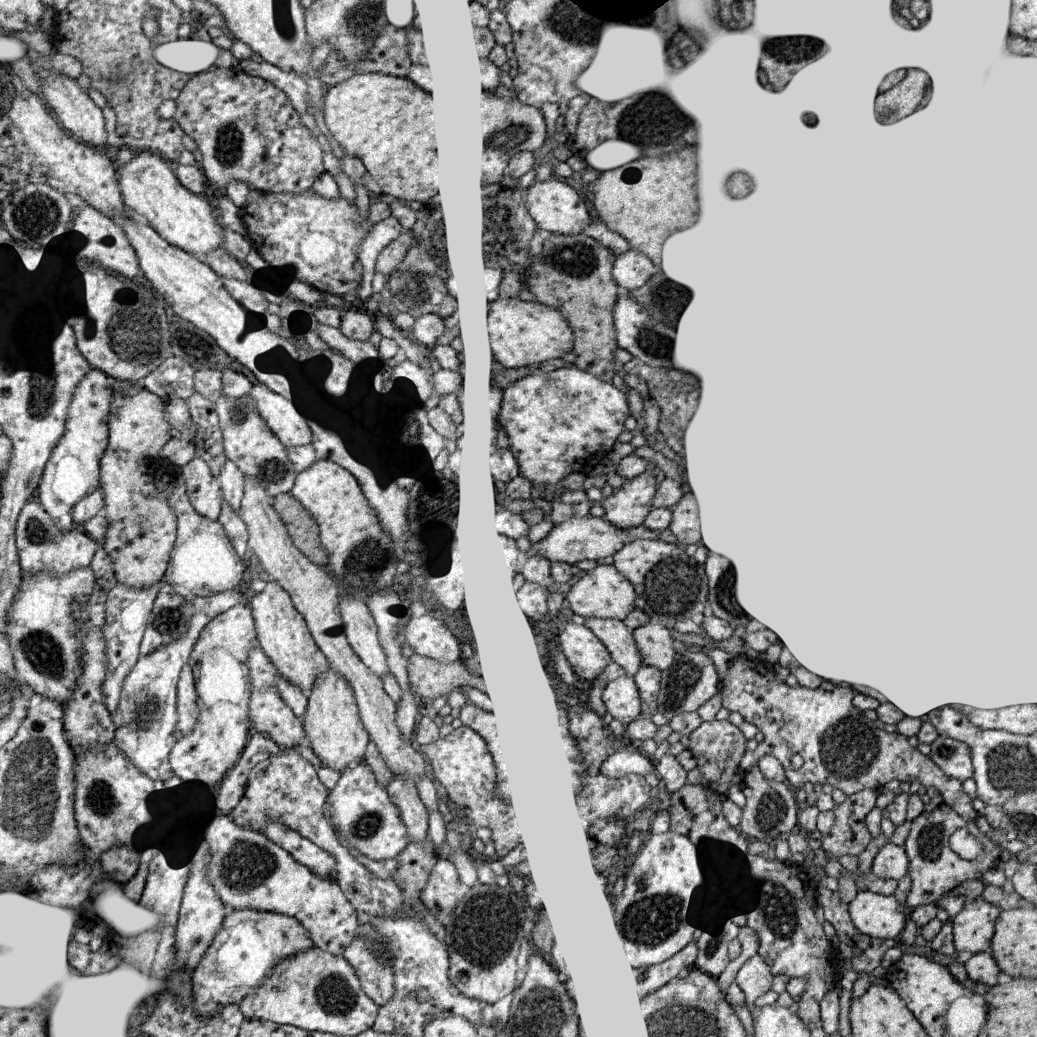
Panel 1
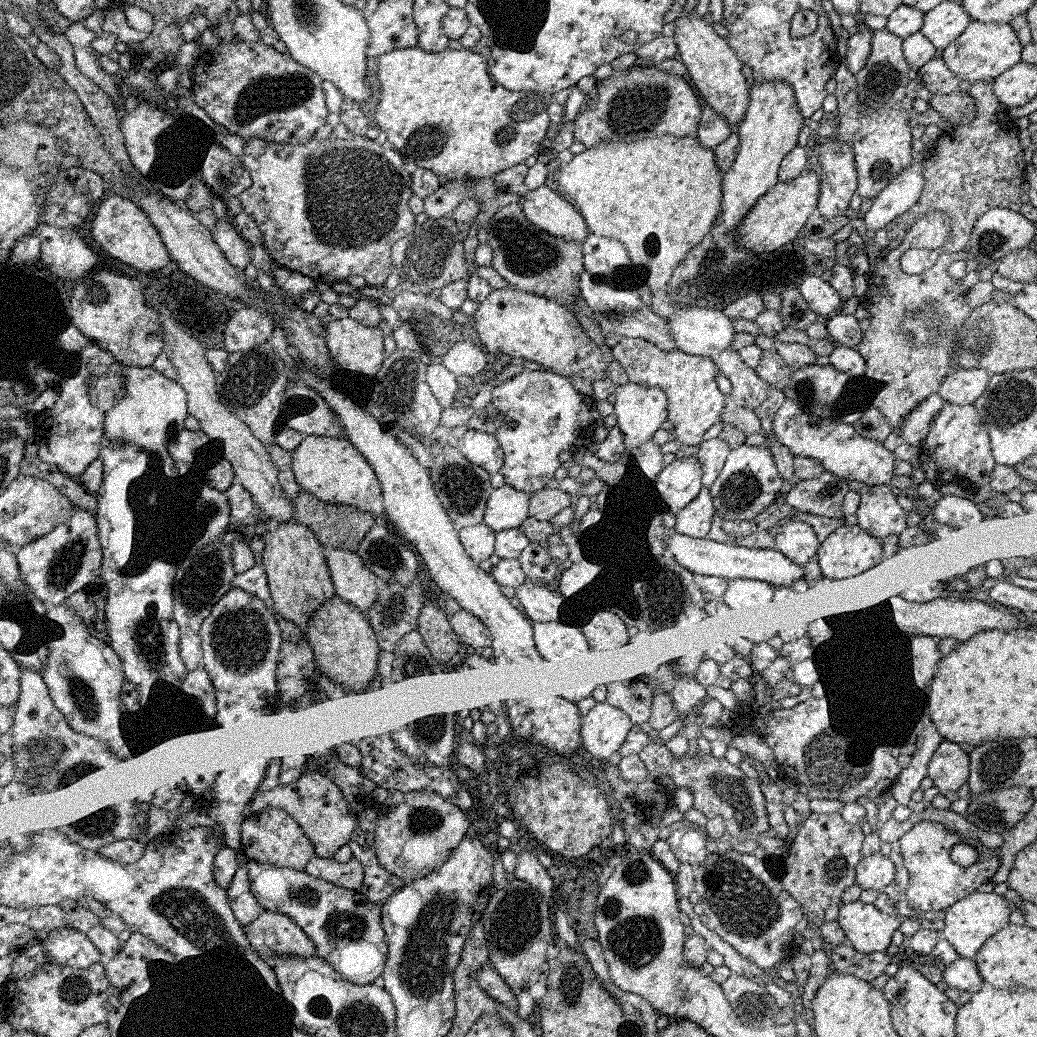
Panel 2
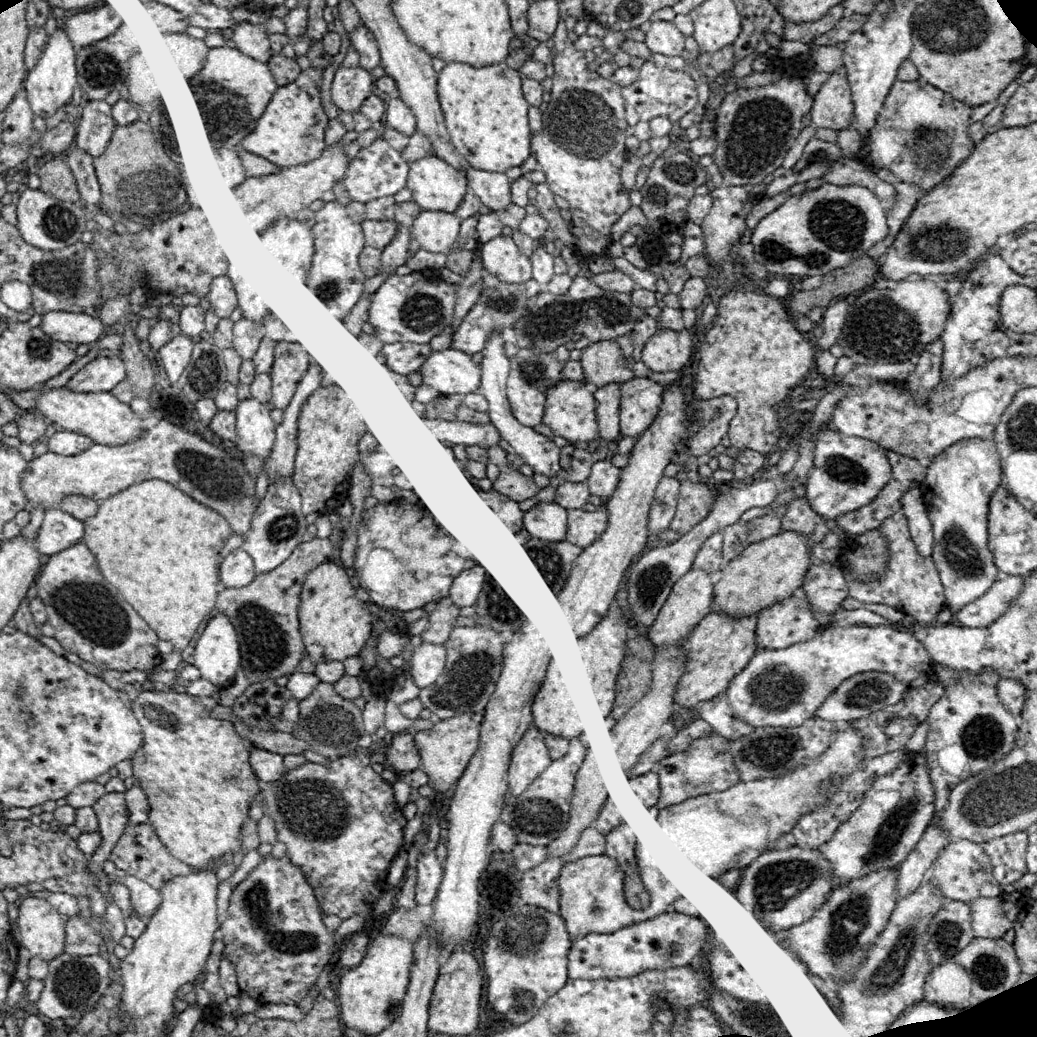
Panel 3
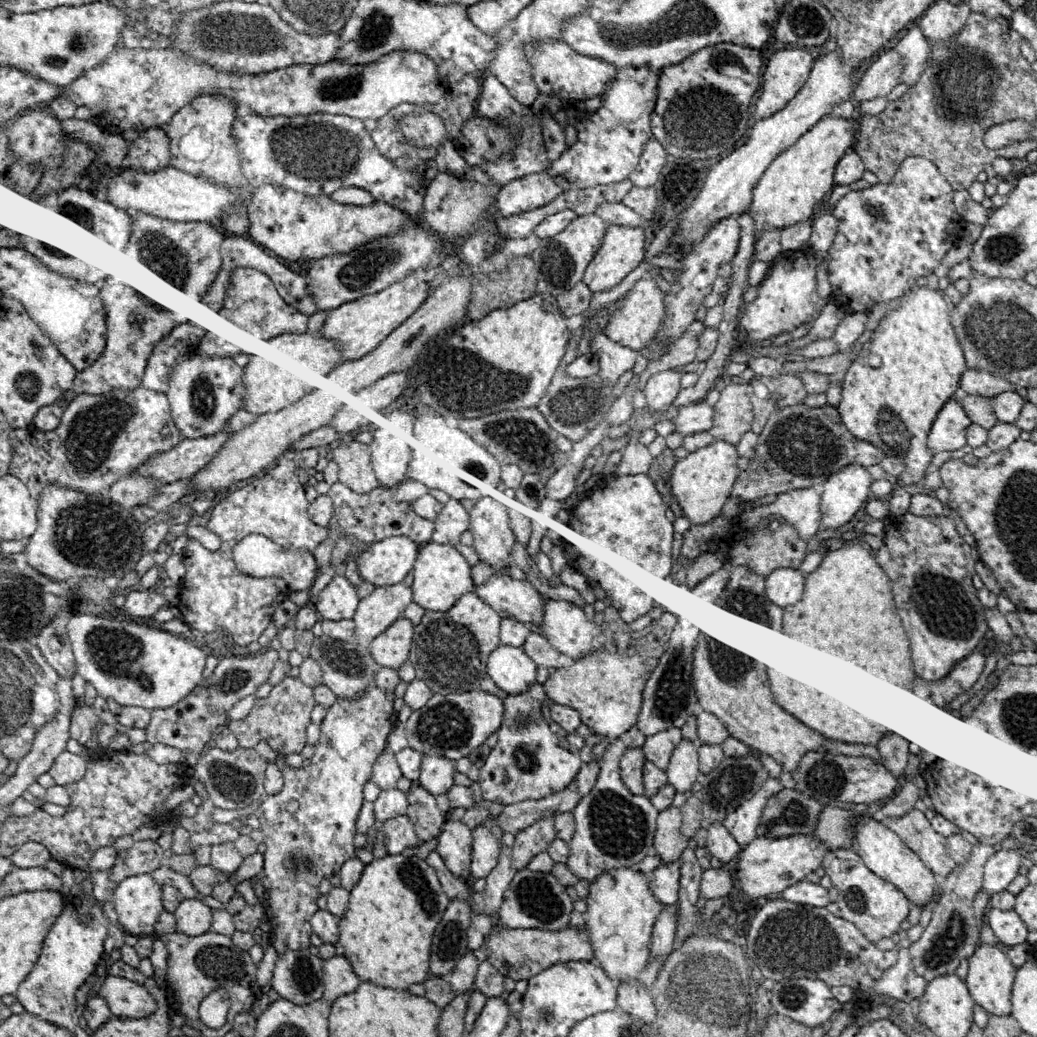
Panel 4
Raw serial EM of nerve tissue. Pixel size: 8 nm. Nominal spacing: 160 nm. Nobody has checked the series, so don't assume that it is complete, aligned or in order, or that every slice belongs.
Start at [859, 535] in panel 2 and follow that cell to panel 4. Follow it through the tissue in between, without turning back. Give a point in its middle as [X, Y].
[455, 842]

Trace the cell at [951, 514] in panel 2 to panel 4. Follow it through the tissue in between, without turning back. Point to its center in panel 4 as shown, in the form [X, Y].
[490, 1023]

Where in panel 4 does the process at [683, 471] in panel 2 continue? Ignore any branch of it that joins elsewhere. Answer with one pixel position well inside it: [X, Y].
[513, 671]

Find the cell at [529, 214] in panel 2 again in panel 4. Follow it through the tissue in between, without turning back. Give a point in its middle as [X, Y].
[841, 496]

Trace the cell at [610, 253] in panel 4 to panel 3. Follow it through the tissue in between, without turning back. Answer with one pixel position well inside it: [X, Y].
[531, 754]

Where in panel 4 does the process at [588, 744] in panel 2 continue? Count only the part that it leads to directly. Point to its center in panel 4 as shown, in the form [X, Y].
[338, 601]

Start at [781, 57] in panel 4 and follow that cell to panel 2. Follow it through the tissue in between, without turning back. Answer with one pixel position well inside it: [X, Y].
[122, 228]

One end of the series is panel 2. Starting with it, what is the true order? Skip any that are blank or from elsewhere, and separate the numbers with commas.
2, 3, 1, 4

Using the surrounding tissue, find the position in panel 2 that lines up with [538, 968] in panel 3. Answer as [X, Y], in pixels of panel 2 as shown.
[109, 319]

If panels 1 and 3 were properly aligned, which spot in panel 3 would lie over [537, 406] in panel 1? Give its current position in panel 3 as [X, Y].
[399, 582]

